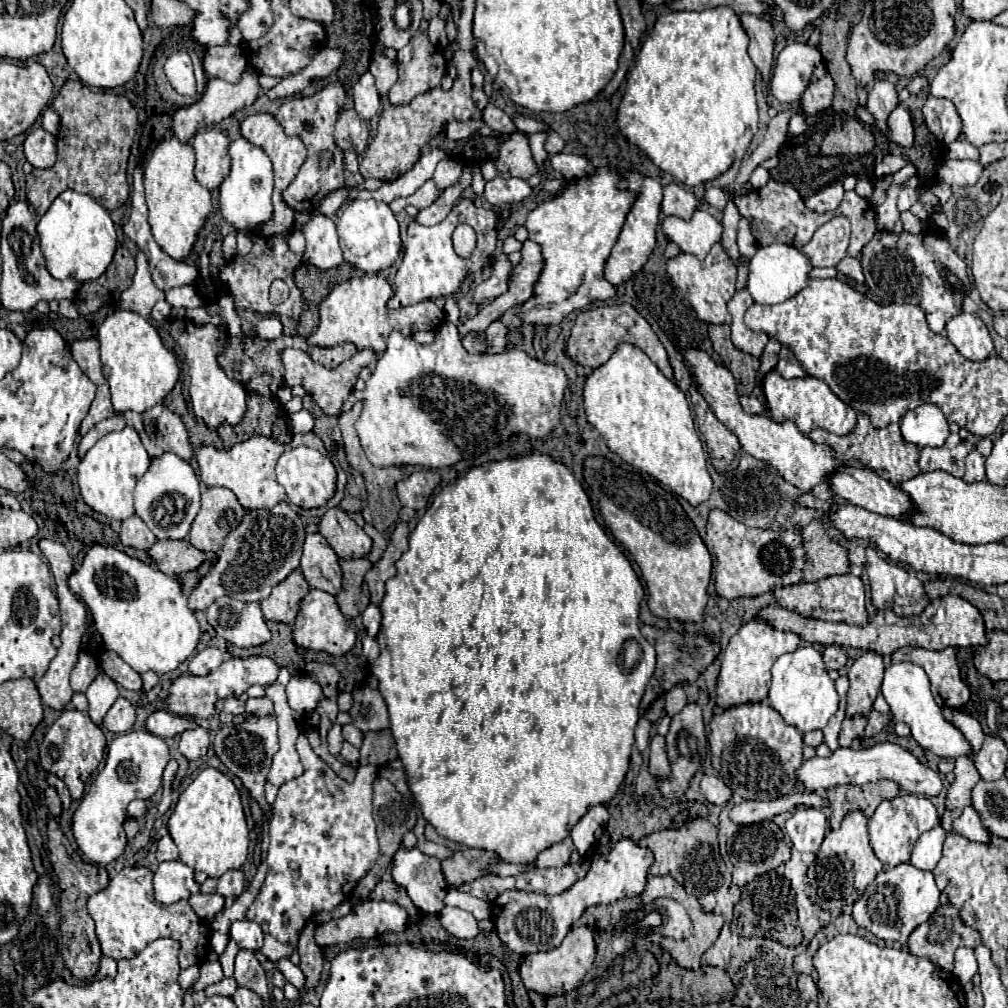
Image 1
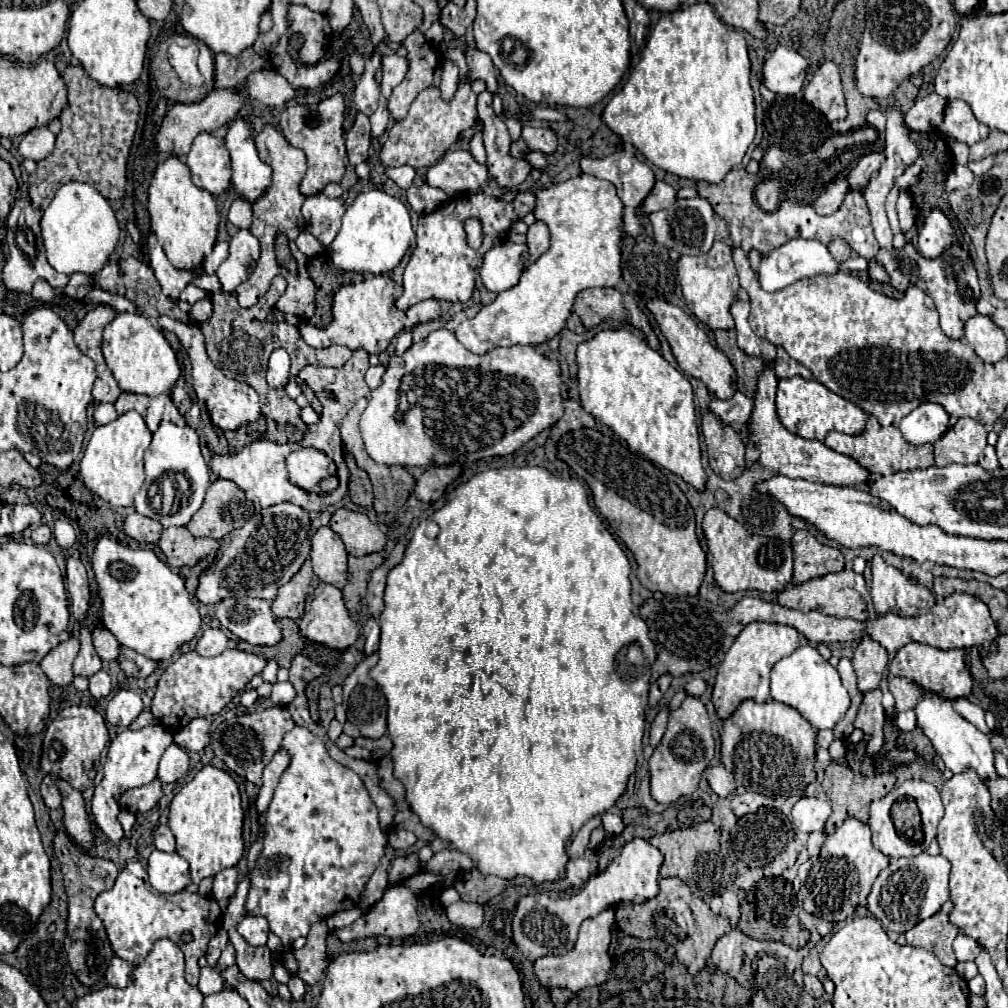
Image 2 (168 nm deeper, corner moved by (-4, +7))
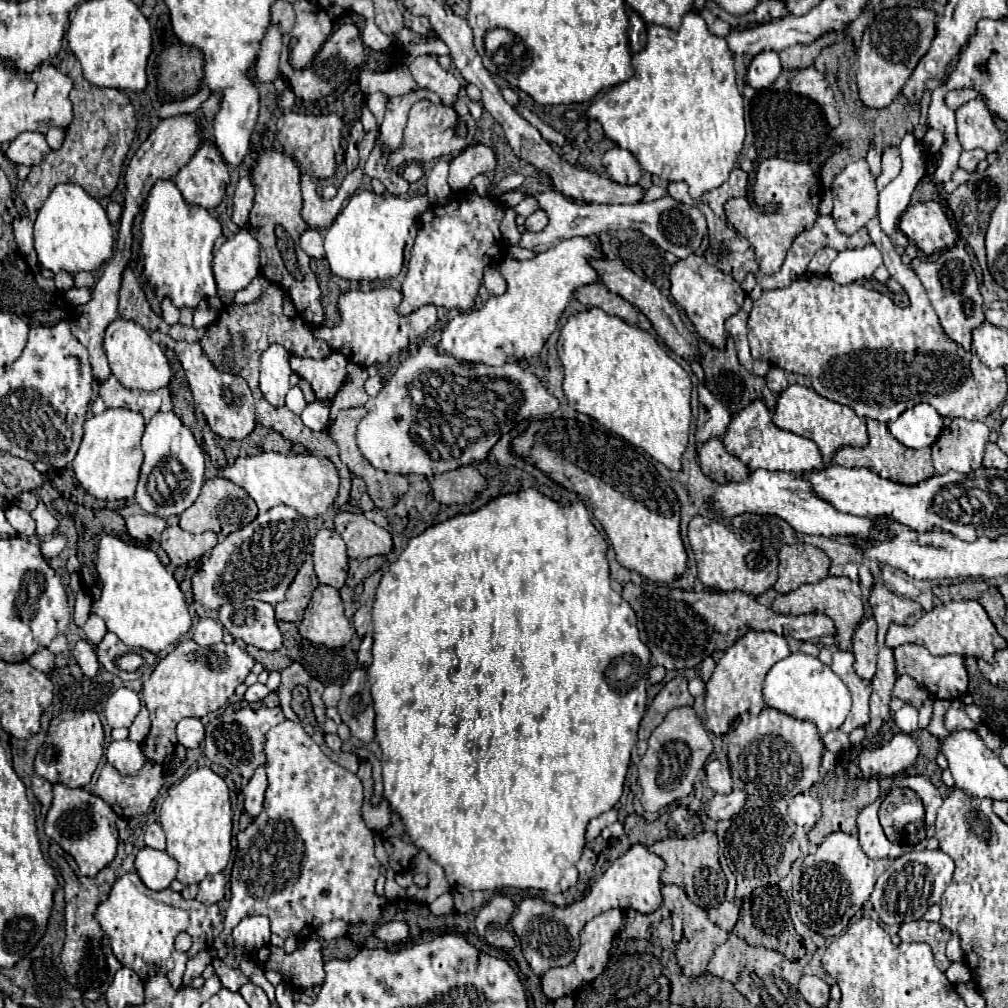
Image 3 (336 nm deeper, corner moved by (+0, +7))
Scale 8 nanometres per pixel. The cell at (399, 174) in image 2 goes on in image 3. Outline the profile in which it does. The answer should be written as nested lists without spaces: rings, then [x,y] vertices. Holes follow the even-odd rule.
[[[408,164],[408,166],[402,170],[402,178],[408,180],[408,182],[416,182],[416,180],[420,180],[422,174],[424,174],[424,170],[422,170],[420,164]]]

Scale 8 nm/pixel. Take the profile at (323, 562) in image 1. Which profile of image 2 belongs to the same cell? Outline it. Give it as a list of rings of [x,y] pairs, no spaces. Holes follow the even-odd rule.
[[[330,526],[318,528],[312,538],[314,574],[326,584],[344,588],[344,584],[348,582],[346,560],[348,560],[348,554],[346,554],[342,538]]]

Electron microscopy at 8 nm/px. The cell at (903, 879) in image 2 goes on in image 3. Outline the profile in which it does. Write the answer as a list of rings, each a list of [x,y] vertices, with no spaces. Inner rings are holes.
[[[922,850],[922,852],[908,852],[896,858],[886,872],[878,878],[870,902],[884,924],[904,924],[912,920],[920,920],[926,910],[940,902],[946,886],[952,880],[954,862],[942,850]]]

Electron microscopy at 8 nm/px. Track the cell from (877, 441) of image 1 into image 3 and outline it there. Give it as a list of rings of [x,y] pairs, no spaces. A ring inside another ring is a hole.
[[[868,418],[866,422],[868,422],[870,442],[862,448],[854,448],[854,446],[838,448],[834,454],[834,464],[846,466],[846,468],[870,468],[878,476],[888,478],[888,480],[896,480],[902,484],[916,484],[916,482],[922,482],[924,478],[930,478],[932,474],[936,474],[936,470],[932,466],[932,458],[930,458],[930,448],[920,448],[920,450],[906,448],[890,434],[888,426],[882,422],[880,422],[880,442],[878,442],[878,422],[872,418]]]

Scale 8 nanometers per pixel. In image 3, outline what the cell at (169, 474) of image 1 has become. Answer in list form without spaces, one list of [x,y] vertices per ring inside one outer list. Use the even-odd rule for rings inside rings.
[[[174,412],[156,414],[142,436],[144,464],[136,486],[136,504],[154,516],[180,516],[200,496],[204,484],[204,450]]]

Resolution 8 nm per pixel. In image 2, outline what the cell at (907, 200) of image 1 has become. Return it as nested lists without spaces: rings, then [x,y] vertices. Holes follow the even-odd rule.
[[[904,192],[900,198],[898,198],[898,218],[900,218],[900,230],[906,234],[914,222],[916,222],[916,208],[912,204],[912,198],[908,192]]]

